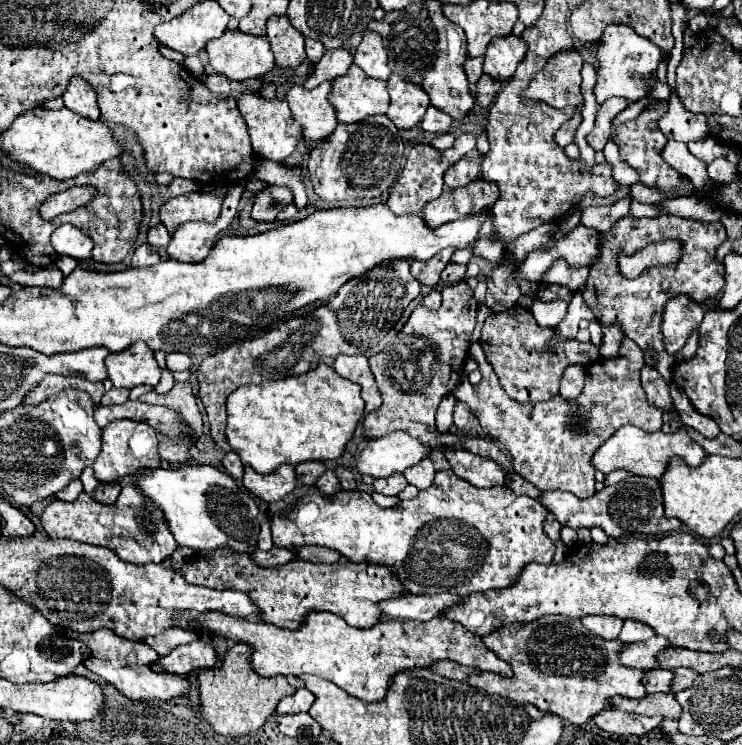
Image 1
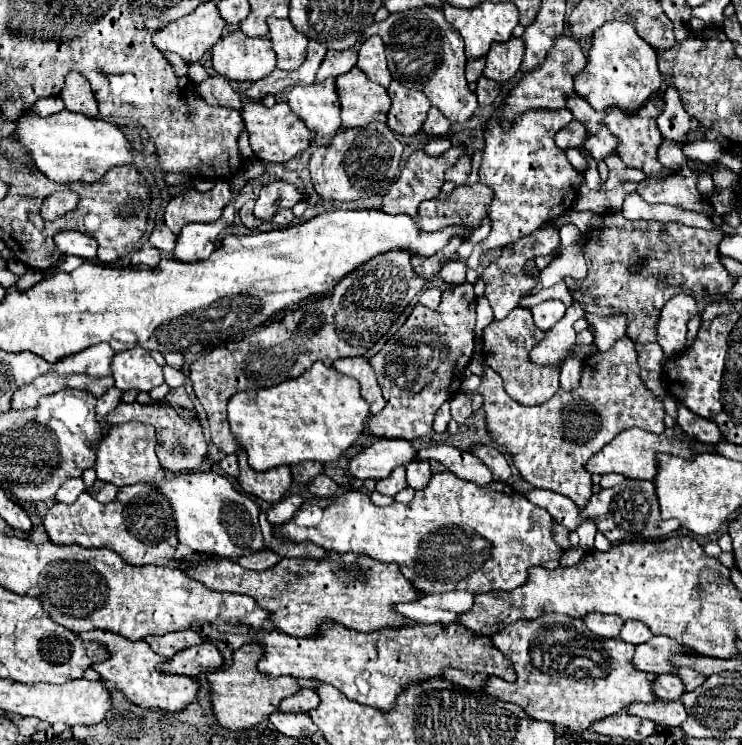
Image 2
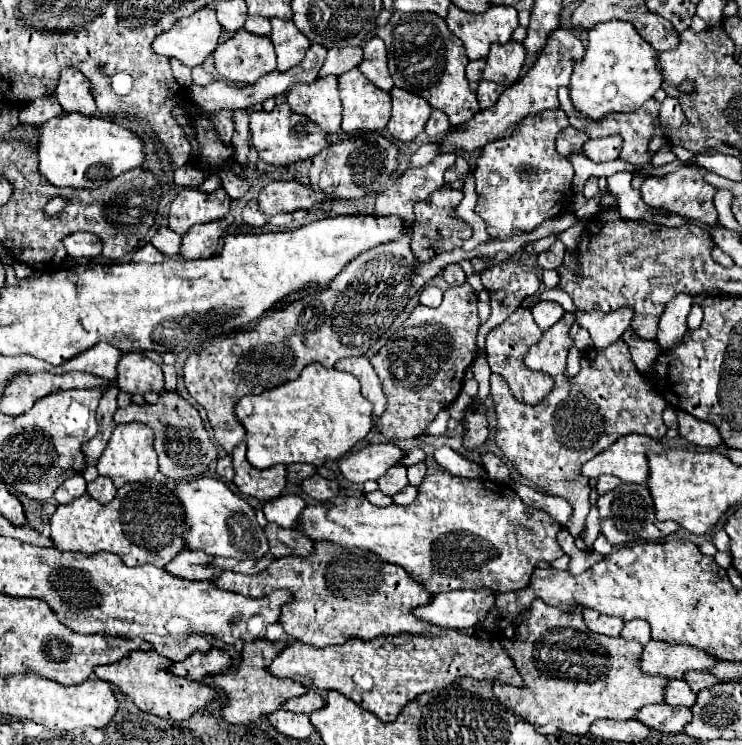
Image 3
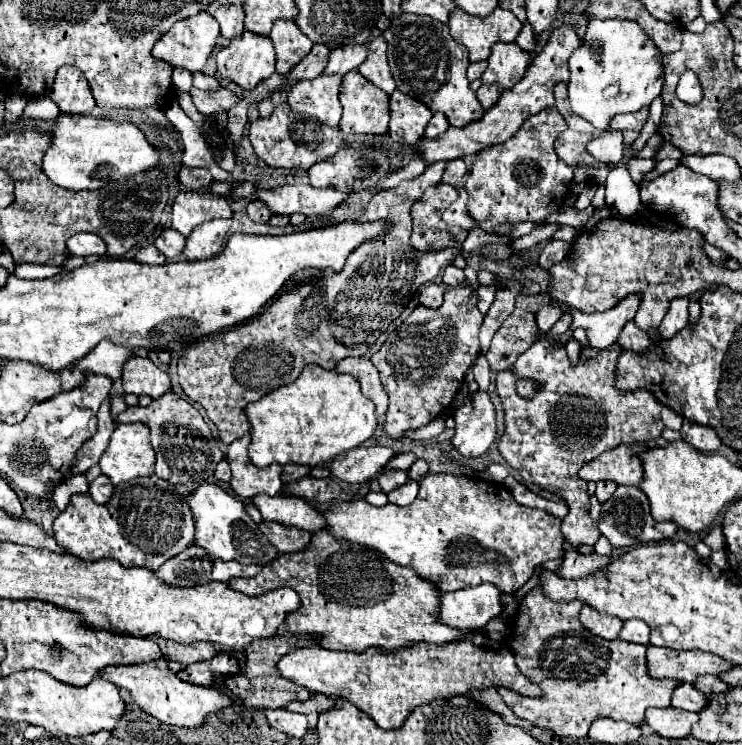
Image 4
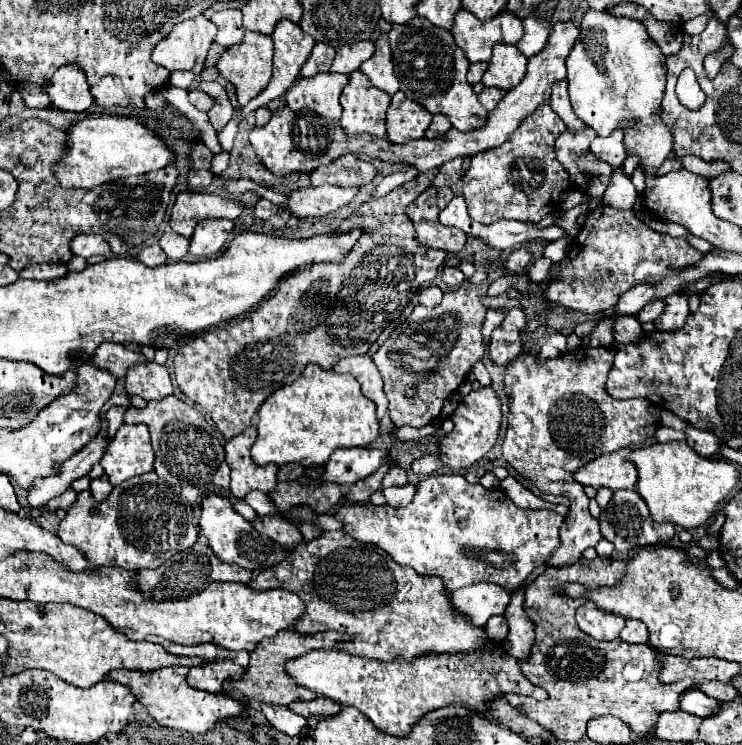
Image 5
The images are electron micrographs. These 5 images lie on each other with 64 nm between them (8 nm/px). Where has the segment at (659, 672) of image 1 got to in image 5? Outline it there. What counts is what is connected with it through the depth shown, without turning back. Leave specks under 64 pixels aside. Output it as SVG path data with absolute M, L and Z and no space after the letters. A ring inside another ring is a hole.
M690 688L690 690L686 690L686 692L682 692L680 694L682 698L680 698L680 708L682 710L686 710L686 712L692 712L692 714L696 714L696 716L700 716L700 718L704 718L704 716L710 716L712 712L716 712L716 708L720 706L720 702L718 700L714 700L714 698L710 698L710 696L706 696L704 692L700 692L698 688Z

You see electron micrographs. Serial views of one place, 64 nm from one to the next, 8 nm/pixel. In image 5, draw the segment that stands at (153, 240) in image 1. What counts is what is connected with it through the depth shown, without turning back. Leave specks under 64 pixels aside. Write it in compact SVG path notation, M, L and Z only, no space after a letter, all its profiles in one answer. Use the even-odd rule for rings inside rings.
M164 232L158 240L160 248L164 250L164 254L170 258L170 260L180 260L188 254L188 238L176 234L176 232Z

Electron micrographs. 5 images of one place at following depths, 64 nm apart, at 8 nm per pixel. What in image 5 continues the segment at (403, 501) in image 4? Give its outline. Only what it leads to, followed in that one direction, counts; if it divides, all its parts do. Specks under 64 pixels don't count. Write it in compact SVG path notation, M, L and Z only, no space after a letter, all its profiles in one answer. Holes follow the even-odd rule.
M410 482L404 484L404 486L384 490L384 496L386 496L390 506L406 506L406 504L410 504L414 494L416 494L416 484L410 484Z

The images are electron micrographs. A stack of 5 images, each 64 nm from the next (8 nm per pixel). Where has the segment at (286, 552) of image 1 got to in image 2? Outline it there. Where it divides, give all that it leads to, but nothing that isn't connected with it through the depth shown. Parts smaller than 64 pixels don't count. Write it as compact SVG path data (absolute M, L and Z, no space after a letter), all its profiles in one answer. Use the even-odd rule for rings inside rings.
M266 548L266 550L260 550L260 552L252 552L244 558L238 558L238 562L244 566L244 568L252 568L252 570L266 570L274 564L278 564L282 560L282 556L278 556L274 550Z

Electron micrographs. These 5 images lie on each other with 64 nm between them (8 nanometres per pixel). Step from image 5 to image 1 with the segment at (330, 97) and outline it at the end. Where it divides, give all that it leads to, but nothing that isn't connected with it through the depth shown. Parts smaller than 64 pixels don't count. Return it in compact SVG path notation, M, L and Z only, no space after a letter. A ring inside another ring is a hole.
M330 82L320 84L314 90L304 90L302 86L292 86L286 94L286 100L292 110L292 118L302 126L302 138L310 150L320 138L326 138L334 132L338 120L332 104L328 102Z

